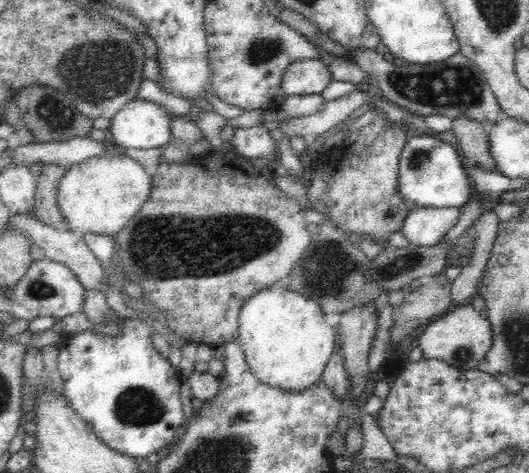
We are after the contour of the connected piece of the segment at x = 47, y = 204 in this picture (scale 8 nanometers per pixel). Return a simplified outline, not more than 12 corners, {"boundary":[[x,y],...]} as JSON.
{"boundary":[[44,164],[36,178],[33,215],[64,229],[57,190],[66,169]]}

